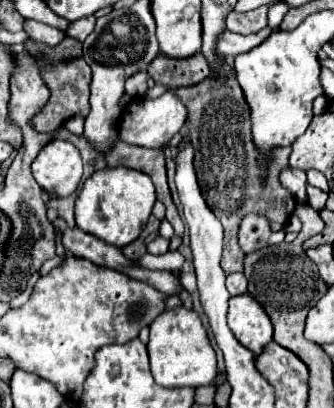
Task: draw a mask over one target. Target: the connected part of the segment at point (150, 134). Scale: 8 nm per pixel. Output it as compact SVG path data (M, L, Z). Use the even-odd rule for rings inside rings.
M170 90L166 94L162 94L160 98L140 100L135 108L133 101L130 102L126 113L125 110L121 115L119 125L119 138L128 144L136 146L144 146L144 148L160 148L164 146L176 132L180 132L180 128L186 122L186 106L178 100L178 96L174 96Z

